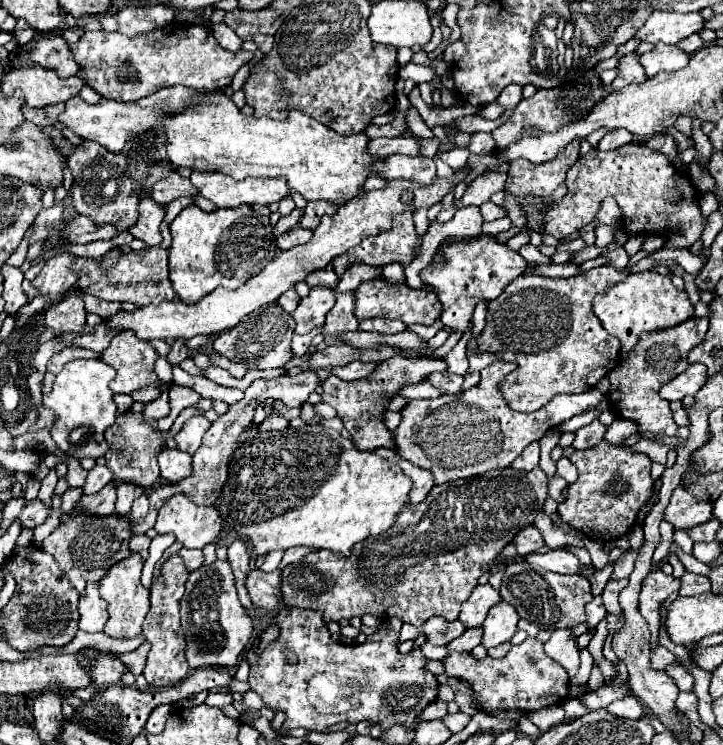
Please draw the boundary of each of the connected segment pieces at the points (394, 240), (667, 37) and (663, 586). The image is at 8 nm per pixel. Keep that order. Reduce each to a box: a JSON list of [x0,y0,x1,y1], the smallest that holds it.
[[332,208,422,276],[634,10,704,44],[638,570,680,650]]

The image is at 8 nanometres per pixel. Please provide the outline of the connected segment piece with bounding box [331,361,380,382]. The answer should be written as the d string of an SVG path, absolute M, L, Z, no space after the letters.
M354 361L343 367L337 366L336 368L332 368L331 374L338 376L341 380L350 382L366 378L379 364L380 363L363 363L361 361Z

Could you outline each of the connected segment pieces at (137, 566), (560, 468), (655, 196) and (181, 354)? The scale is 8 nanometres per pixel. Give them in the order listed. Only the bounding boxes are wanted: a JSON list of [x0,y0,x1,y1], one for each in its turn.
[[98,550,150,640],[556,457,578,484],[544,144,706,248],[168,338,190,366]]

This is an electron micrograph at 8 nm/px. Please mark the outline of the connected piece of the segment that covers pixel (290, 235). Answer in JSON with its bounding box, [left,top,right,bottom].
[278,226,312,250]

